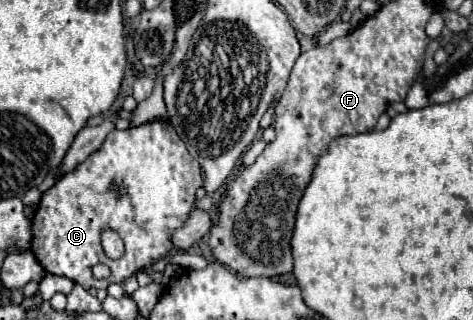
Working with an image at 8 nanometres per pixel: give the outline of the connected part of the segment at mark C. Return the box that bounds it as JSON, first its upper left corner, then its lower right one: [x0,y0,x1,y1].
[31,120,203,290]

